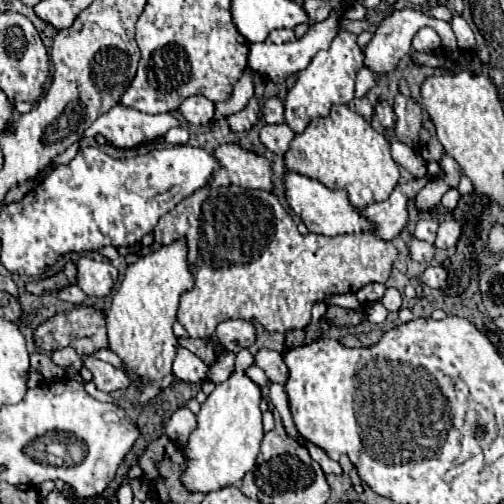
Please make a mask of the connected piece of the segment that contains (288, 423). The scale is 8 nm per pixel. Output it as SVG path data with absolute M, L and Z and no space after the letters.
M272 384L272 386L270 386L270 402L272 402L274 408L280 412L282 424L284 424L288 436L292 436L294 440L298 440L300 446L306 446L306 440L302 440L302 438L298 436L298 432L296 432L296 426L294 426L290 408L288 408L288 394L284 392L284 386L282 386L282 384Z

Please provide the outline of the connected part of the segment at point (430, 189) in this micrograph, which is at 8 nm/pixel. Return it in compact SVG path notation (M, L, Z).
M434 178L428 182L416 196L416 208L418 210L428 210L432 206L440 204L440 198L450 190L450 186L442 178Z

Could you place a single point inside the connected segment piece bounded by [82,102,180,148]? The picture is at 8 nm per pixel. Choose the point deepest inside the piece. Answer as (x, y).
(125, 127)

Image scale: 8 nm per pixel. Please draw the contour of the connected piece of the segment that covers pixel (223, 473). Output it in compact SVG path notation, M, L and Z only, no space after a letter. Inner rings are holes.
M242 349L236 356L236 368L230 378L214 388L206 398L200 412L196 414L198 426L190 434L184 448L186 470L182 472L182 482L190 492L214 492L224 486L230 486L244 478L256 464L260 442L264 436L262 430L262 412L260 400L264 396L262 388L246 376L246 370L254 364L254 354Z

